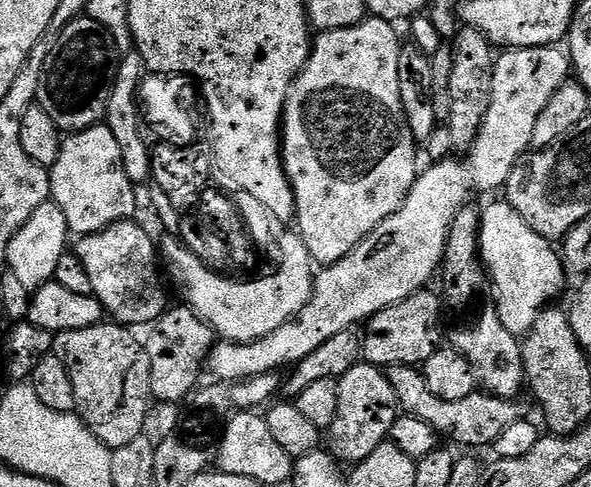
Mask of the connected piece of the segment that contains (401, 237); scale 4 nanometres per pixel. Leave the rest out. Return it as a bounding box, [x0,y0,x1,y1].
[207,45,571,383]

